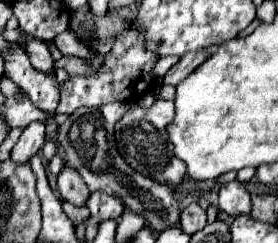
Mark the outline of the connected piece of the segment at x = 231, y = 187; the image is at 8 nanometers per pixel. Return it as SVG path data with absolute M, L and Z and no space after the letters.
M228 182L220 186L220 210L230 214L230 216L238 216L238 214L248 214L252 204L250 204L250 190L248 186L250 182Z

